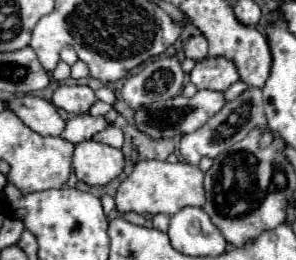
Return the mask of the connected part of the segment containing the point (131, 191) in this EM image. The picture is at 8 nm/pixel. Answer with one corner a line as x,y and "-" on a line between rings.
150,159
150,161
138,161
132,169
132,173
118,185
116,191
116,209
120,211
120,215
134,211
134,213
166,213
166,215
174,215
178,213
182,207
202,207
204,203
204,195
202,195
202,179
204,173
190,163
168,163
168,161
158,161
158,159

